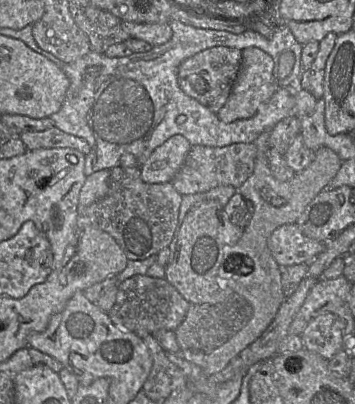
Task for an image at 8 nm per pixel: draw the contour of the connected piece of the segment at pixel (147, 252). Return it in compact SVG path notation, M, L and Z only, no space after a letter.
M121 165L110 169L109 190L105 197L88 205L78 205L77 224L79 230L84 226L94 226L110 234L123 249L129 260L142 260L157 254L169 247L175 232L182 195L172 182L147 183L142 180L141 167L123 167Z

